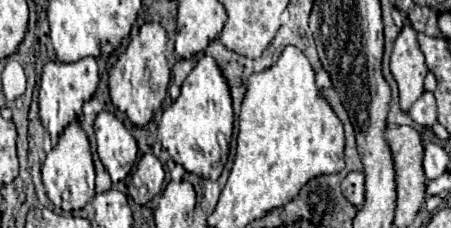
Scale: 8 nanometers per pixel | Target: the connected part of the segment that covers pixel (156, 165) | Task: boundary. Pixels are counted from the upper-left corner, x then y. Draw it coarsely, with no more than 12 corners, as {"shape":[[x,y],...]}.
{"shape":[[144,154],[132,174],[132,198],[148,204],[160,194],[164,168]]}

